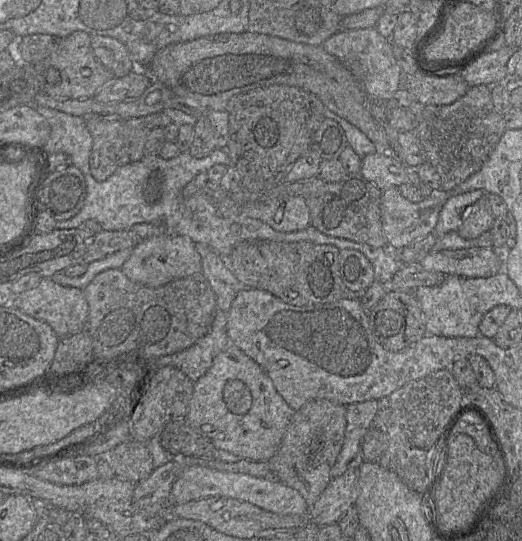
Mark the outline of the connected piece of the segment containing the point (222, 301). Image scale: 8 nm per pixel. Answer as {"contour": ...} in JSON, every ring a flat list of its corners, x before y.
{"contour":[[196,243,195,245,196,245,196,250,201,257,201,264,202,264,201,273,208,280,211,288,215,293,217,309,224,312,228,312,233,300,235,299,239,291,245,289,253,289,253,288,248,288,246,285,241,283,229,268,226,259,220,257,207,244]]}

